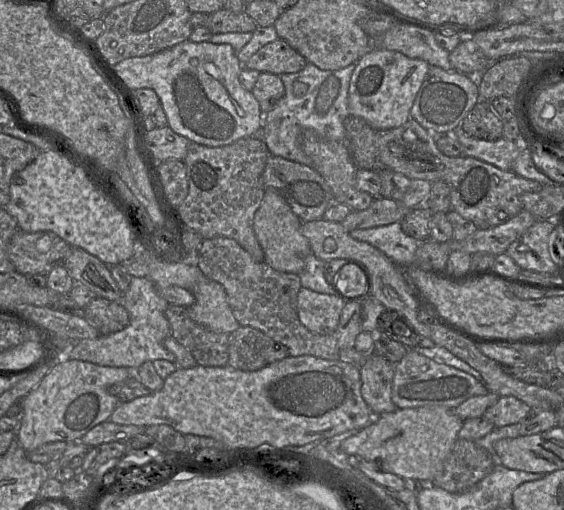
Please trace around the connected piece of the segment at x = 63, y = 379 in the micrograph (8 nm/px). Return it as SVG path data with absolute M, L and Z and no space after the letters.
M59 358L51 366L41 382L21 400L23 416L20 421L16 439L25 452L32 451L44 444L55 441L67 443L78 442L91 428L107 421L114 409L121 403L117 397L108 392L108 388L131 376L126 367L100 366L91 362Z

